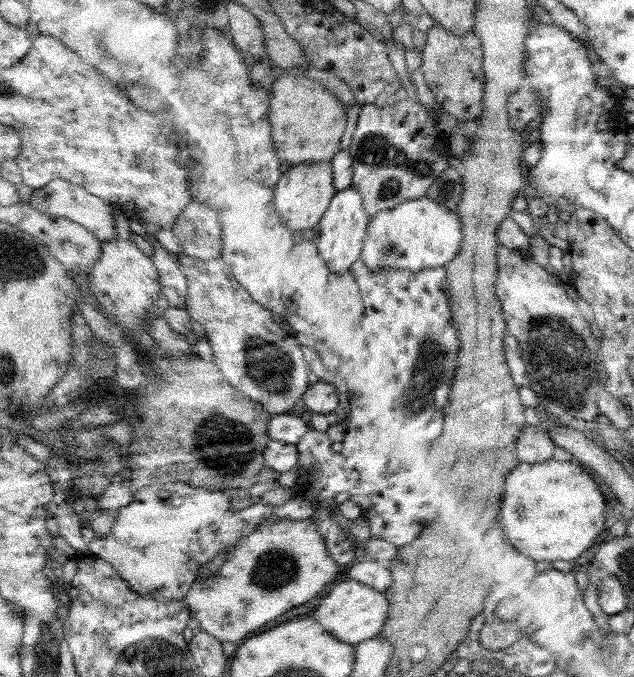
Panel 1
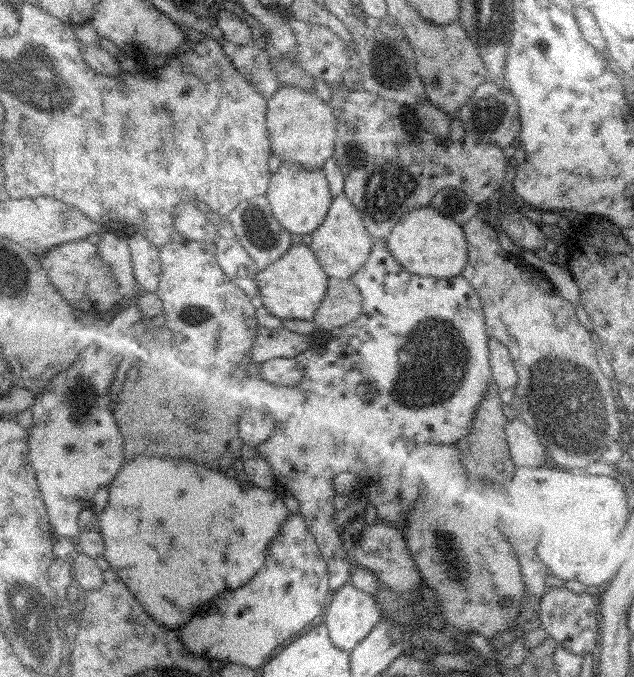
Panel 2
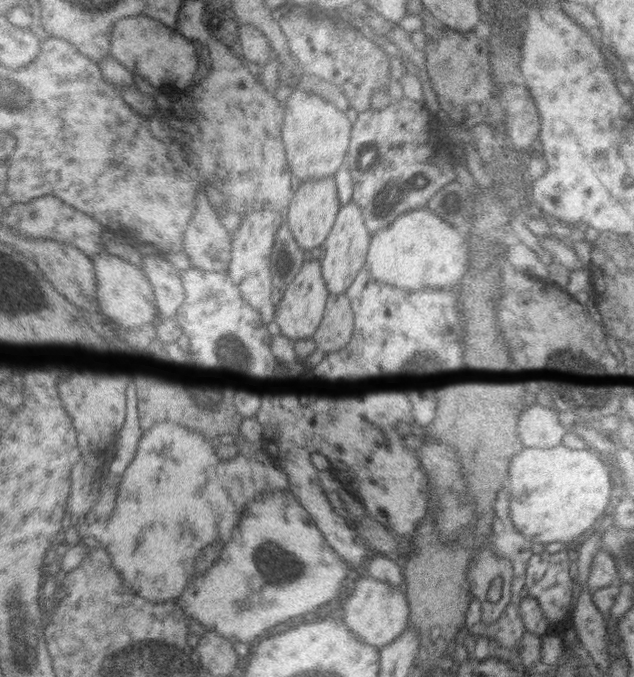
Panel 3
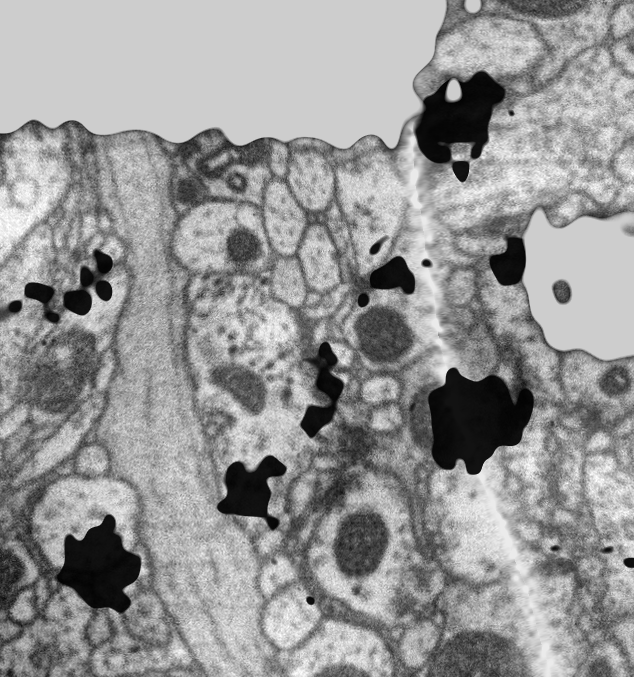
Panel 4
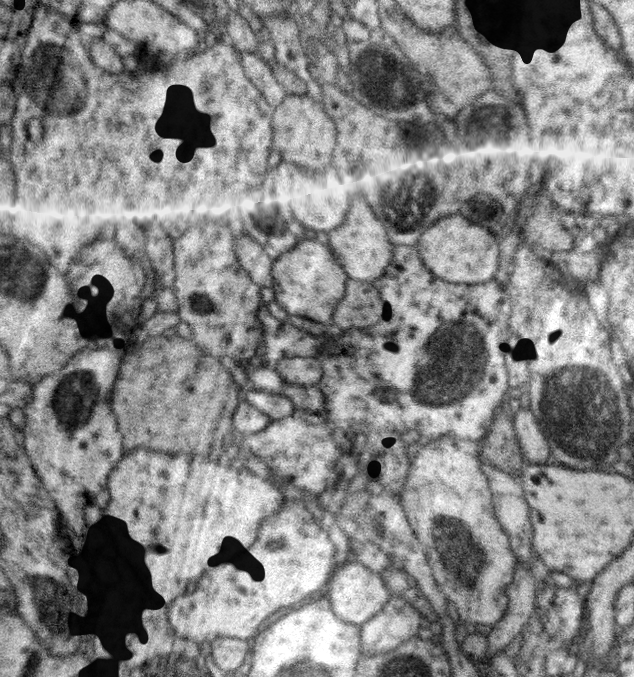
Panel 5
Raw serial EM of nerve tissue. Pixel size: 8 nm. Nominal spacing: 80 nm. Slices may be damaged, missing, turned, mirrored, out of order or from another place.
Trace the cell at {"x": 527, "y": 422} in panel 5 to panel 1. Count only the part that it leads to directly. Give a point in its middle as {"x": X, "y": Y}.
{"x": 537, "y": 445}

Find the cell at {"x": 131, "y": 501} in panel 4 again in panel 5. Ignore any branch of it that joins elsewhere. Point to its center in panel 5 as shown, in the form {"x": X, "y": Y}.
{"x": 582, "y": 519}

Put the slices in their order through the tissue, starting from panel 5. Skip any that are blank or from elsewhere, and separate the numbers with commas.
5, 2, 3, 1, 4

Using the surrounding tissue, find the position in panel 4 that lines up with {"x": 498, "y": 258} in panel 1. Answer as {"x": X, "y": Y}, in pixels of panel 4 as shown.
{"x": 128, "y": 274}

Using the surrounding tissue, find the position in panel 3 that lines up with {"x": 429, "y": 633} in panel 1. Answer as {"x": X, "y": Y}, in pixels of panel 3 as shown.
{"x": 439, "y": 630}

